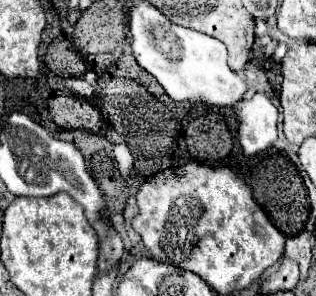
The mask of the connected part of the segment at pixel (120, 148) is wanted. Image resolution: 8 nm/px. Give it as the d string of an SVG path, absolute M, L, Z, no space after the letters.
M117 144L114 147L113 154L118 165L118 170L126 182L129 178L130 171L133 168L134 159L126 145Z

